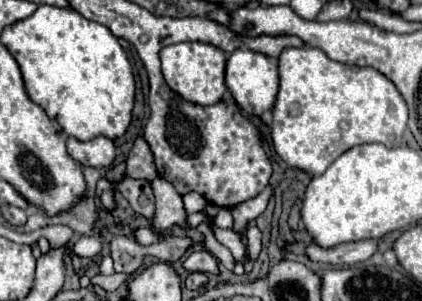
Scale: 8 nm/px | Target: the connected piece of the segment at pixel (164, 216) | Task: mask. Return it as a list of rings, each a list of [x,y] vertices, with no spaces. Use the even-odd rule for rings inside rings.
[[[156,178],[152,182],[152,190],[156,196],[156,212],[150,218],[150,226],[160,232],[172,226],[180,226],[188,230],[190,224],[186,222],[184,202],[182,202],[182,196],[174,190],[174,186],[164,178]]]

